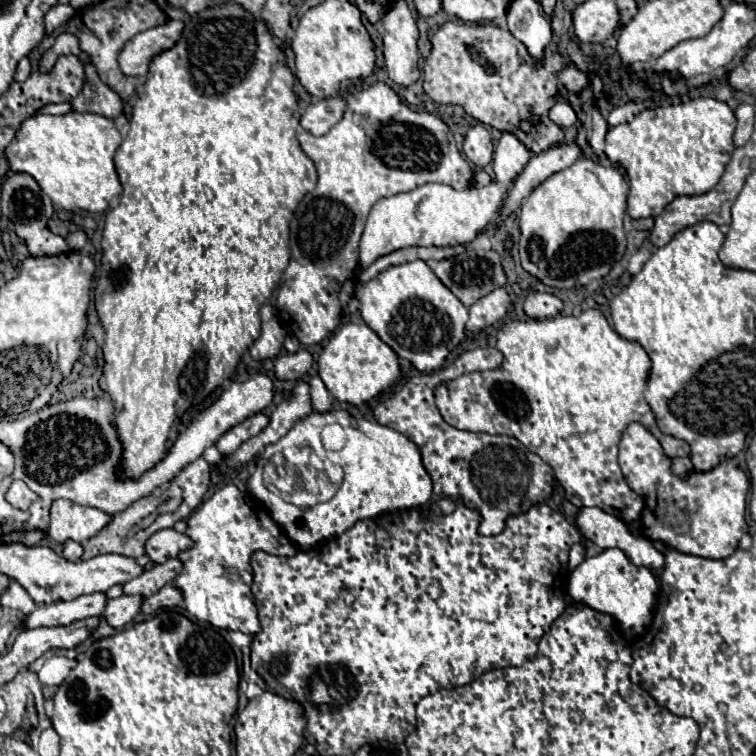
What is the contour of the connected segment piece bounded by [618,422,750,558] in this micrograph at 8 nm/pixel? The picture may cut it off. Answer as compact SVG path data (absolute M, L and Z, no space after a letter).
M632 422L620 438L620 468L622 474L628 482L628 486L644 498L644 510L640 514L640 534L652 542L662 542L664 546L682 552L682 554L692 554L692 556L702 556L702 558L728 558L740 538L748 532L746 526L746 494L748 494L748 478L746 474L734 466L728 458L722 458L718 466L714 466L708 472L688 472L686 478L676 476L672 472L672 460L664 454L660 442L656 436L642 426L640 422Z

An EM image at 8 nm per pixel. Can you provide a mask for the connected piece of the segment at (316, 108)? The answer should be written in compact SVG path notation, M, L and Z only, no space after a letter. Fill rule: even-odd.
M340 96L320 100L306 108L306 112L300 118L300 126L314 136L322 136L336 122L340 122L340 118L344 116L344 110L346 110L346 100Z

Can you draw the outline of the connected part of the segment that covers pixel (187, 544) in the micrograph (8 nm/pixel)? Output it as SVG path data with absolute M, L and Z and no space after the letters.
M166 528L166 530L158 530L148 538L146 554L150 560L160 564L170 558L176 558L180 552L192 548L192 544L194 542L186 534L180 534L174 528Z

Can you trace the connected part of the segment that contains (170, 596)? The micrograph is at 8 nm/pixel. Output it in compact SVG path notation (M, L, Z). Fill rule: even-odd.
M172 584L160 588L156 594L148 596L142 600L142 612L144 614L154 614L160 608L172 608L182 604L182 594L178 588L174 588Z

